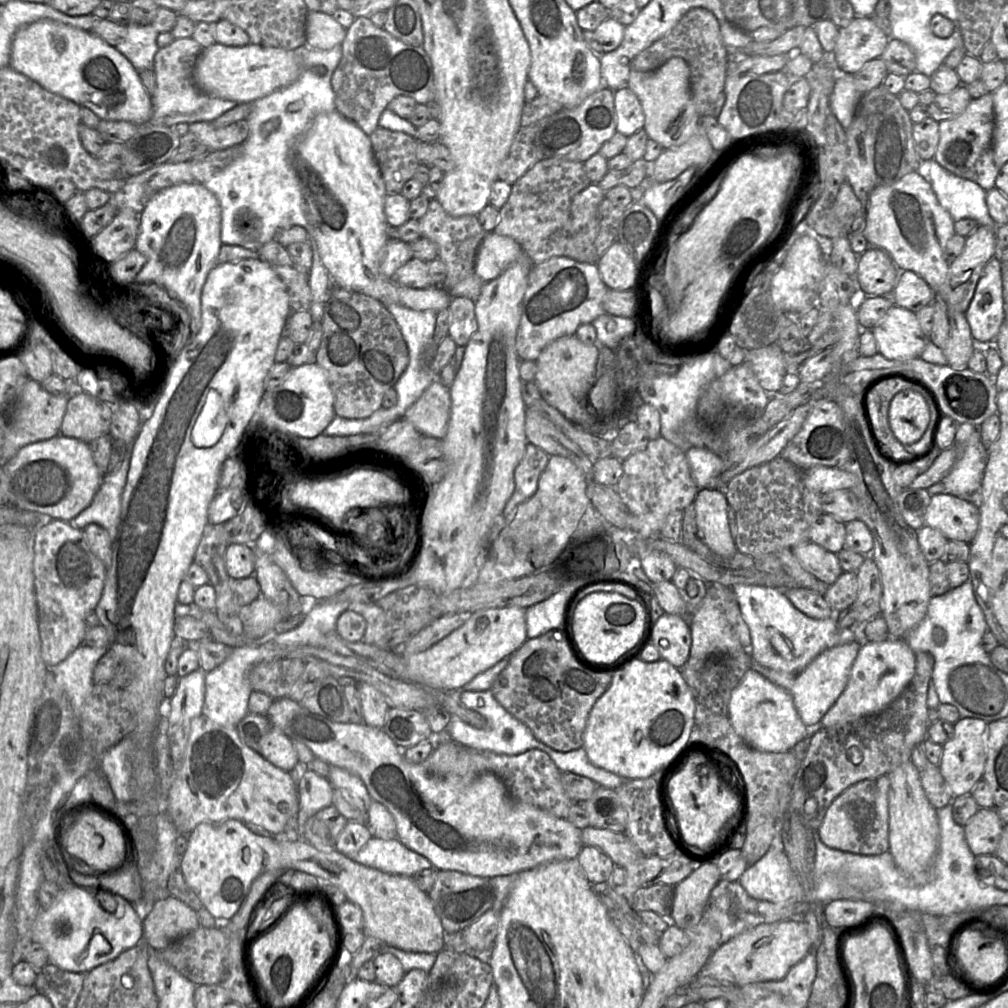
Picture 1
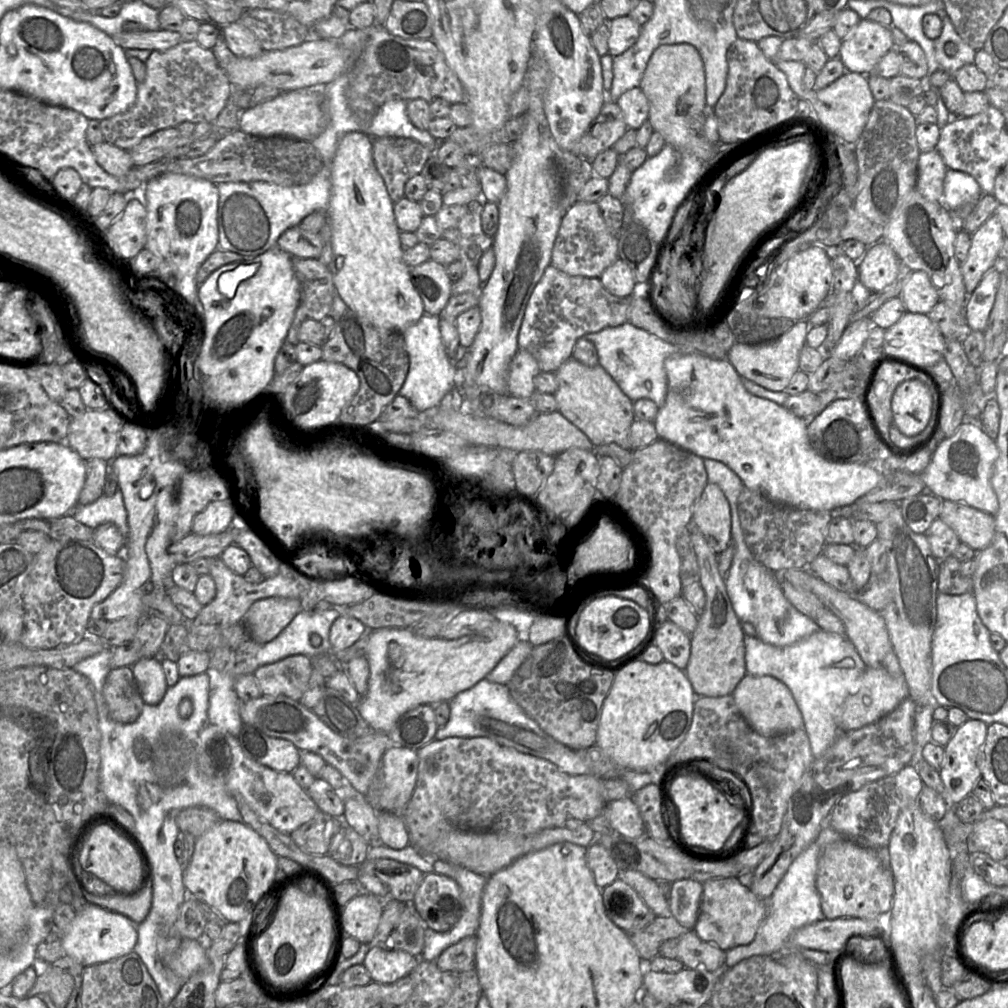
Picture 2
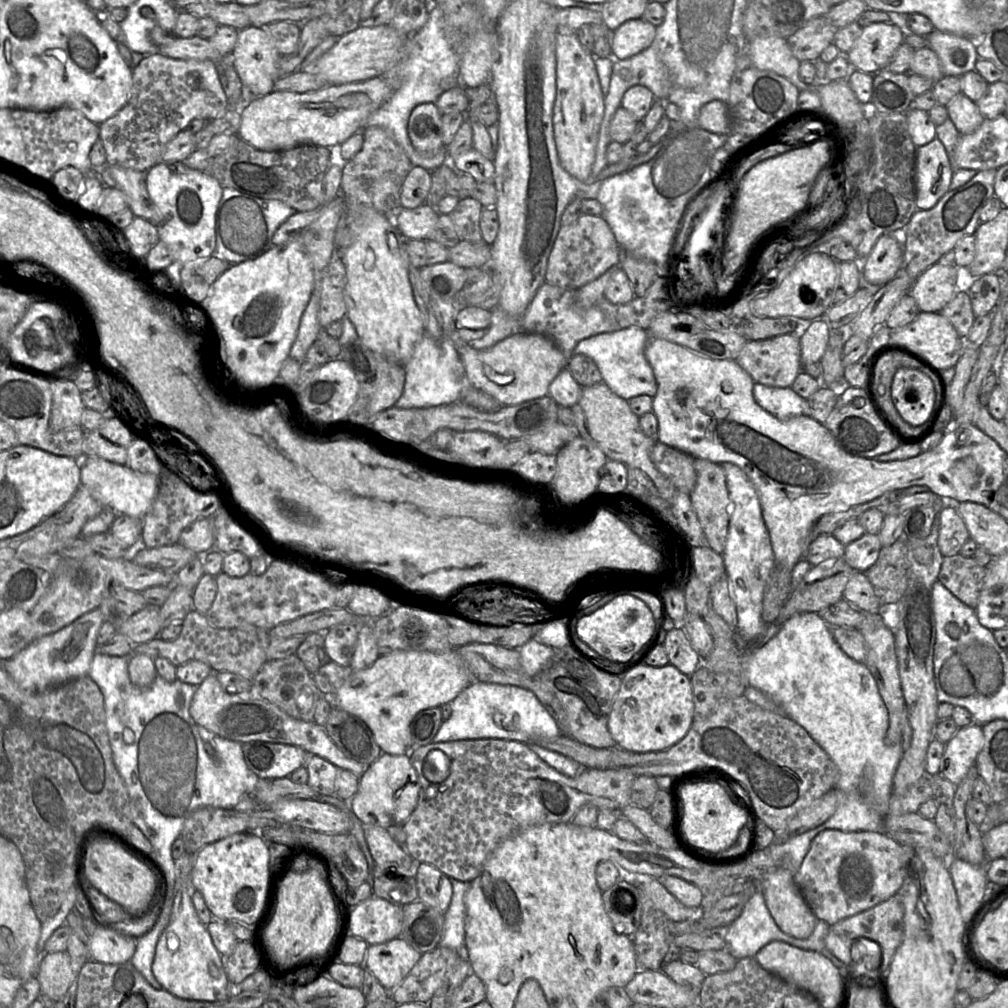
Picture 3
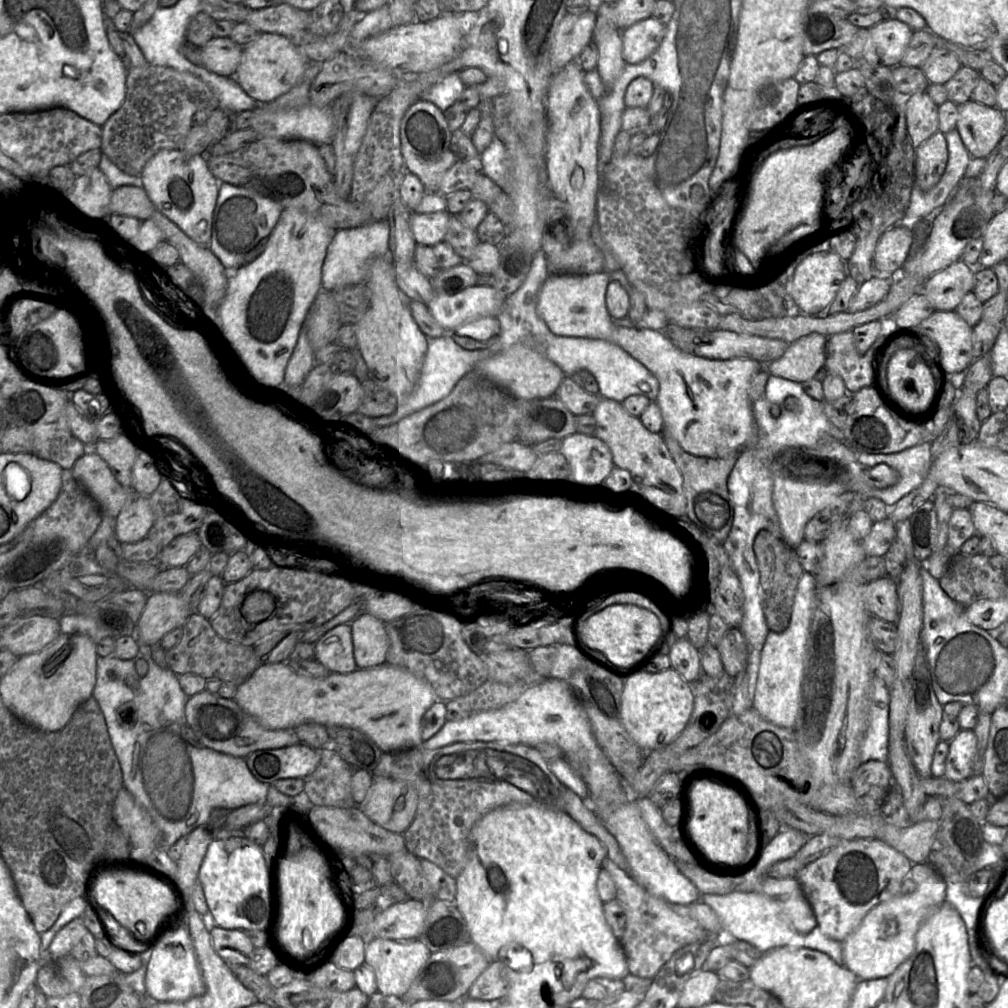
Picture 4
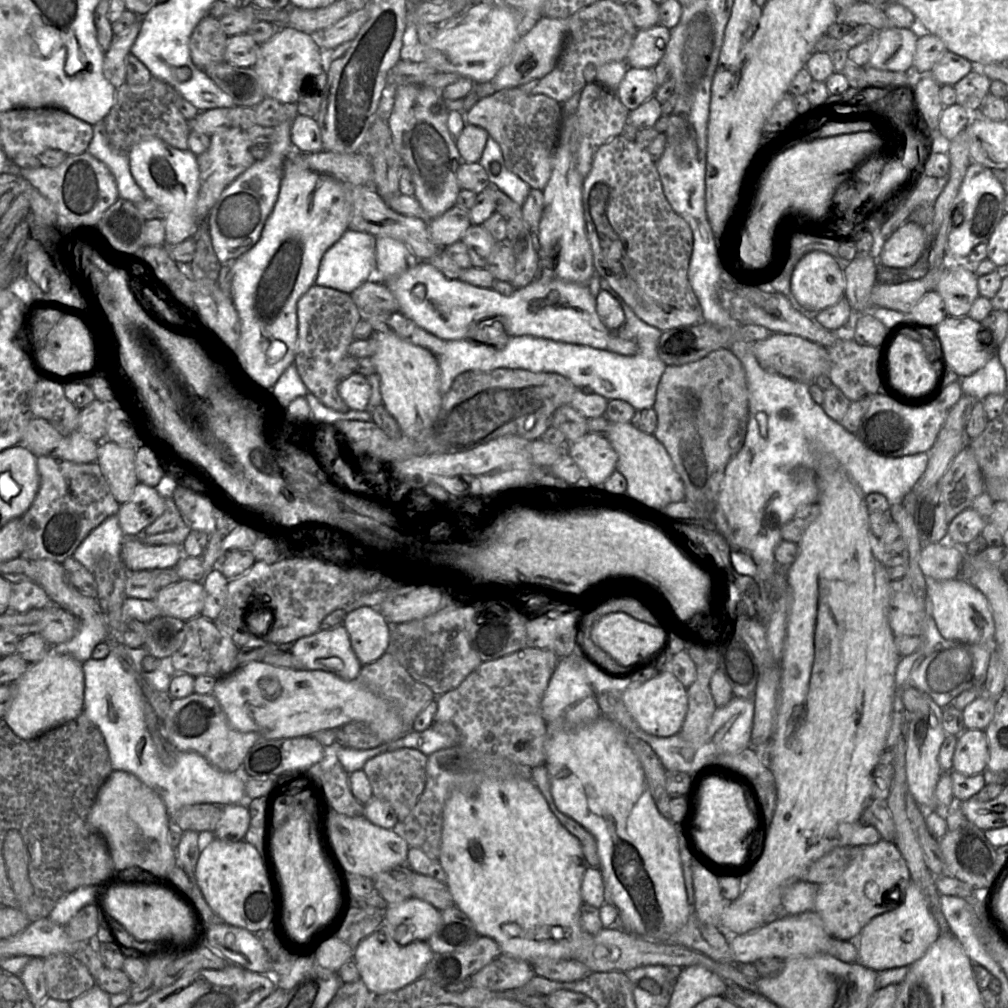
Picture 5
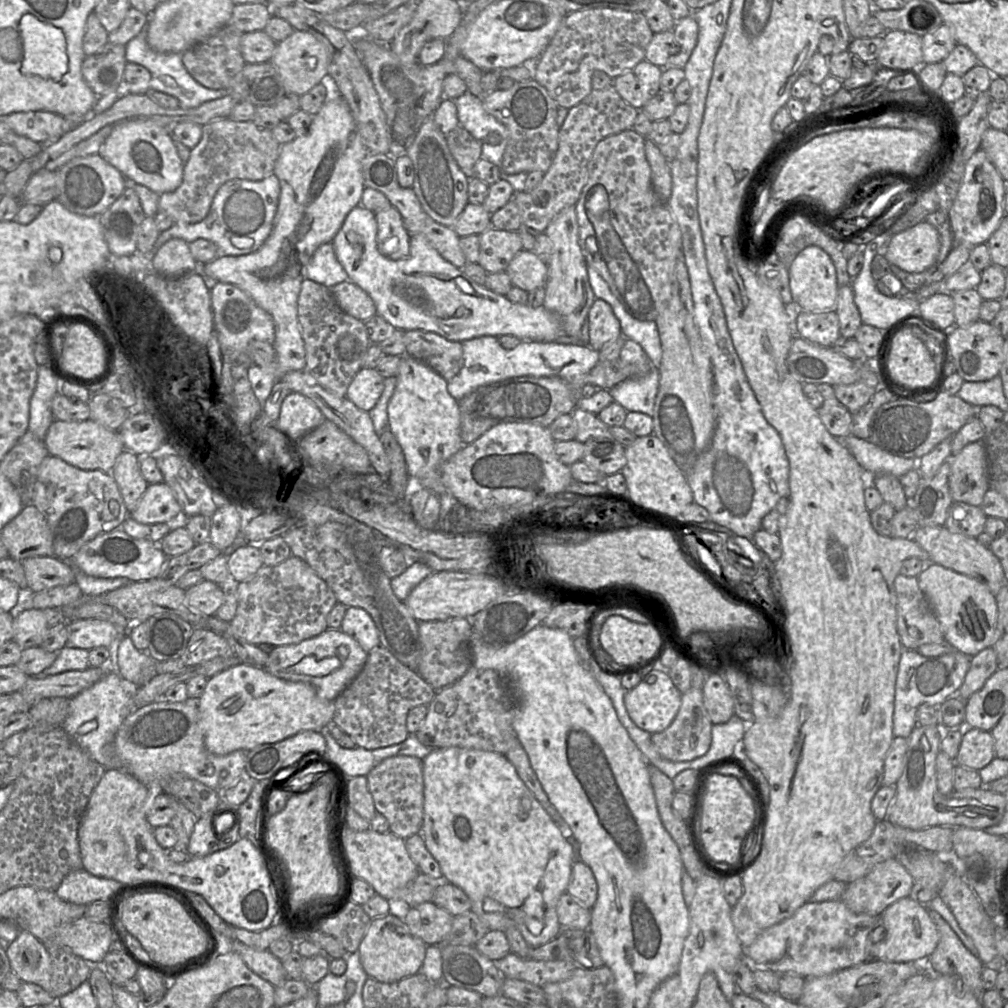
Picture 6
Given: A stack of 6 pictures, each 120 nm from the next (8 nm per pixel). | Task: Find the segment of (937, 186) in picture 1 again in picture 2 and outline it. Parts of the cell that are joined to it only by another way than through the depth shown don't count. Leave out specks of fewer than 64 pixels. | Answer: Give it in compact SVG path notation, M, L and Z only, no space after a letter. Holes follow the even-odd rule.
M947 169L942 202L950 211L974 205L983 195L974 177L962 171Z

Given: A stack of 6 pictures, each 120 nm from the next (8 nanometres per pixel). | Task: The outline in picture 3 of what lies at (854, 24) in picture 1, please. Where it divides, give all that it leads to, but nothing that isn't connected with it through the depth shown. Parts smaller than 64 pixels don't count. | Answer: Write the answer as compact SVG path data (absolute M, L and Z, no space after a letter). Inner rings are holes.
M890 22L871 23L862 28L861 35L845 56L852 69L874 75L887 67L895 51L904 42L904 37L902 30Z

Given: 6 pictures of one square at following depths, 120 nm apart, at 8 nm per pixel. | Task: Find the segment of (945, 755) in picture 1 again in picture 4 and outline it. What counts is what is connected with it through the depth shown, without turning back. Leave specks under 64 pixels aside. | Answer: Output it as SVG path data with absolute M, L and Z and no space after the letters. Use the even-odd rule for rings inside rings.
M961 729L949 742L945 761L945 777L960 782L973 775L973 762L978 752L978 739L974 730Z

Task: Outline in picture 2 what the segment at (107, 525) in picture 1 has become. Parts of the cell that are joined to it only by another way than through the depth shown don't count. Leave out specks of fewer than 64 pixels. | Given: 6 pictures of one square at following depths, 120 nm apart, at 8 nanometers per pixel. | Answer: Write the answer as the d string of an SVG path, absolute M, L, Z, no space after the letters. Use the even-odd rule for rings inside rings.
M119 488L113 496L103 494L90 504L77 505L71 513L75 520L92 529L102 524L114 523L125 538L128 535L128 514L123 501L123 493Z

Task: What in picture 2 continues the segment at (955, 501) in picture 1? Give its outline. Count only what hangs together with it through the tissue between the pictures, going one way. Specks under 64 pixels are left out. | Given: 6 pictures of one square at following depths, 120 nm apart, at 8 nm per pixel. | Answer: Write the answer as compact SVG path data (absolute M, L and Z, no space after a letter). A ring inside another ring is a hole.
M943 500L939 518L951 527L961 543L979 552L988 547L995 534L994 516L962 502Z

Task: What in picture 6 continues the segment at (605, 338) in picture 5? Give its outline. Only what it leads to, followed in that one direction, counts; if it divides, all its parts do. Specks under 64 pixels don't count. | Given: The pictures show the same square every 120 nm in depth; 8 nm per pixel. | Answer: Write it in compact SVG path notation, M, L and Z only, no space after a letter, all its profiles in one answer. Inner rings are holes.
M362 205L353 208L346 216L331 241L337 260L348 274L349 281L361 287L373 300L377 315L395 329L434 332L450 341L462 342L481 336L511 335L521 341L554 342L564 336L560 317L543 305L532 308L527 304L513 303L505 295L477 284L461 269L445 260L421 234L410 234L410 252L399 260L383 256L377 248L377 221L374 212Z

